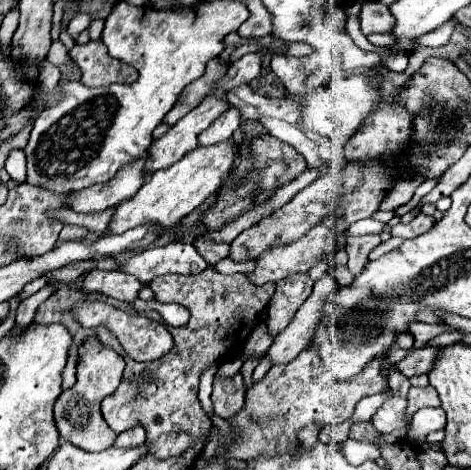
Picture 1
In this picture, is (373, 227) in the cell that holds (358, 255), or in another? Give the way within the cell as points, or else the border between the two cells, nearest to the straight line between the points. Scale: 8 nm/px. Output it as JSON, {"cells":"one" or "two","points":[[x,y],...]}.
{"cells":"two","points":[[344,247],[348,238],[366,236],[367,234],[380,235]]}

